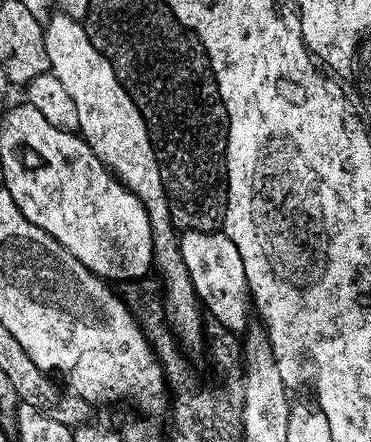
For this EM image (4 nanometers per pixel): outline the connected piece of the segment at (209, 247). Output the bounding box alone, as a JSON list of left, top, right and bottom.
[178,230,250,332]

